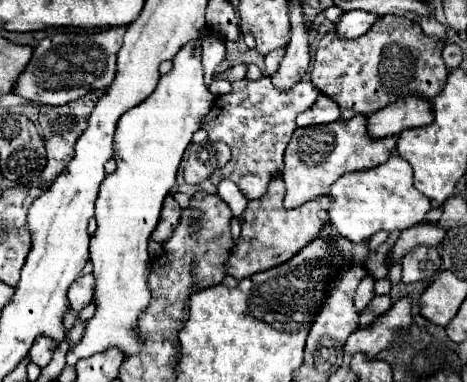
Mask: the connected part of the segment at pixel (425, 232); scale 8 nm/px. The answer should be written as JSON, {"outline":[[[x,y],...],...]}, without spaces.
{"outline":[[[418,224],[418,226],[406,228],[392,248],[392,254],[394,254],[392,262],[404,258],[404,254],[416,246],[422,246],[422,244],[424,246],[438,246],[444,236],[446,236],[446,230],[438,224]]]}

